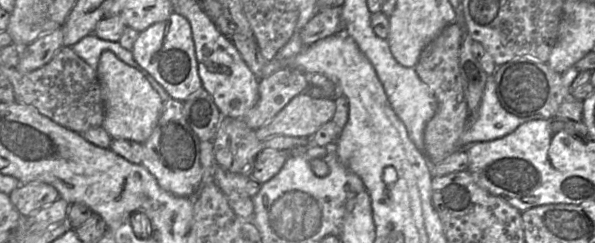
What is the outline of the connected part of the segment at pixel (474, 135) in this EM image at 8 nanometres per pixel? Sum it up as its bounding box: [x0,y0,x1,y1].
[460,75,538,149]

